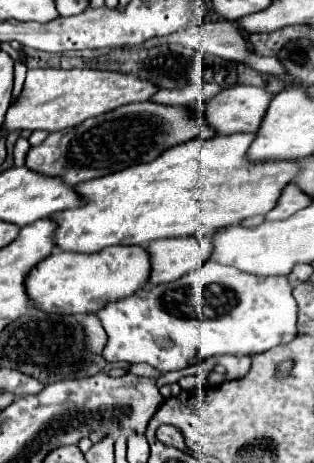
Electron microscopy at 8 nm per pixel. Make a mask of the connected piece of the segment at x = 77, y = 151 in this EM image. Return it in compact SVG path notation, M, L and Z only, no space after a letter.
M151 101L129 103L101 117L91 117L83 125L51 133L45 143L29 149L25 167L47 177L59 177L65 185L77 185L137 163L153 161L161 151L199 135L213 137L215 133L209 133L209 125L205 125L201 117L197 117L195 123L185 121L185 117L181 117L181 107L163 107Z

